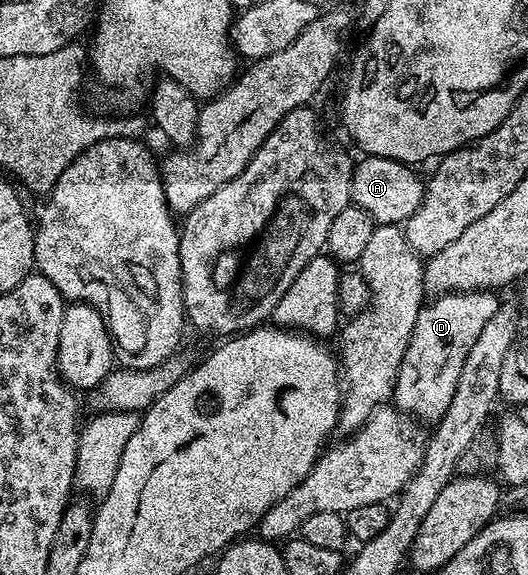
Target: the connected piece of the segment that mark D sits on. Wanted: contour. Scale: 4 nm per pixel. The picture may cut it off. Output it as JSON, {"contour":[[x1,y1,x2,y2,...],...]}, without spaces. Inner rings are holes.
{"contour":[[462,290,438,294,432,299,434,302,429,300,422,305,393,389,392,401,396,409,408,412,421,422,436,424,441,421,447,408,451,408,451,396,455,396,467,352,471,352,475,340,479,340,479,332,483,332,487,320,495,316,499,305,497,297,488,290]]}

